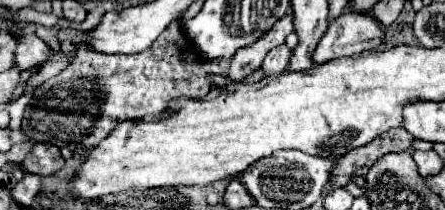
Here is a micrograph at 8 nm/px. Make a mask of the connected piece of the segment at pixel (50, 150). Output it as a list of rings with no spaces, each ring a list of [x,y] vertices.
[[[37,143],[35,149],[23,161],[23,167],[29,173],[53,175],[55,171],[59,171],[63,167],[63,163],[65,163],[65,159],[63,159],[63,155],[61,155],[61,151],[59,151],[57,145]]]

